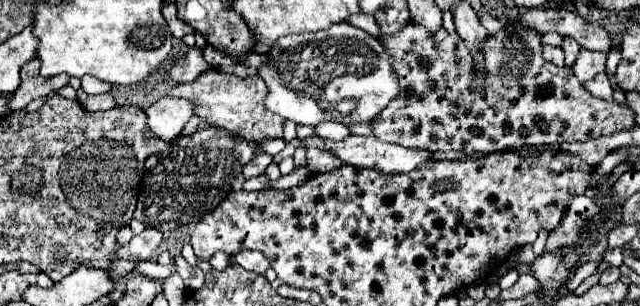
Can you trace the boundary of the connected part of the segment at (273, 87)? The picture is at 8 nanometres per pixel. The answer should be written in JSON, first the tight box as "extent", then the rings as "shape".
{"extent":[258,23,398,125],"shape":[[[334,23],[316,33],[280,37],[266,53],[268,63],[258,67],[258,77],[268,85],[266,109],[300,125],[338,121],[344,125],[366,123],[376,117],[398,93],[390,57],[376,37],[348,23]]]}

